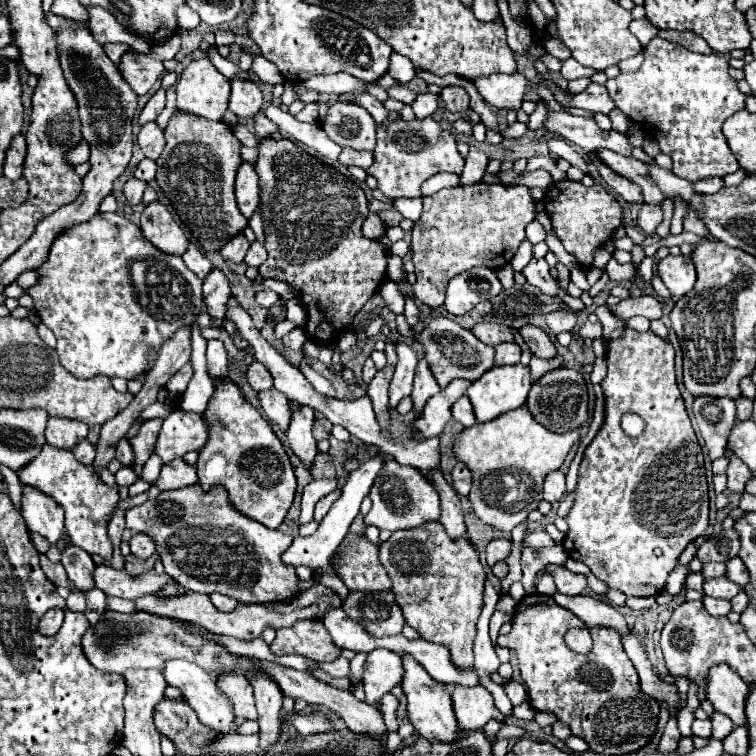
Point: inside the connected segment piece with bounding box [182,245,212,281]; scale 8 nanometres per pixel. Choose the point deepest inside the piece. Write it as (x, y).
(194, 258)

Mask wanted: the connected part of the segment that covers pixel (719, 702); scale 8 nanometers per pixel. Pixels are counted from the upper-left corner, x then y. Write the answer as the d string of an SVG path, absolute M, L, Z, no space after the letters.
M716 665L710 669L710 679L706 685L708 701L716 711L728 715L734 725L746 725L744 703L750 693L748 683L740 679L728 665Z

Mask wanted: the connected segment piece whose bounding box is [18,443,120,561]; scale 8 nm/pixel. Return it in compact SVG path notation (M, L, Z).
M48 447L40 451L40 455L28 463L20 473L18 479L24 485L32 485L52 499L56 499L64 511L66 511L66 533L76 543L88 553L98 553L106 561L112 557L112 541L108 537L108 521L112 519L112 513L118 503L118 489L108 487L94 471L92 465L80 463L70 451L60 451L58 447Z

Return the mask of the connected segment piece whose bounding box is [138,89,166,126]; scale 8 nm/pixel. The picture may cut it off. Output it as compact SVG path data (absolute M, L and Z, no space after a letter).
M158 89L158 91L150 97L150 101L146 103L146 107L142 109L138 119L139 125L143 126L148 122L154 121L154 119L160 115L160 111L164 109L164 105L166 105L164 89Z

